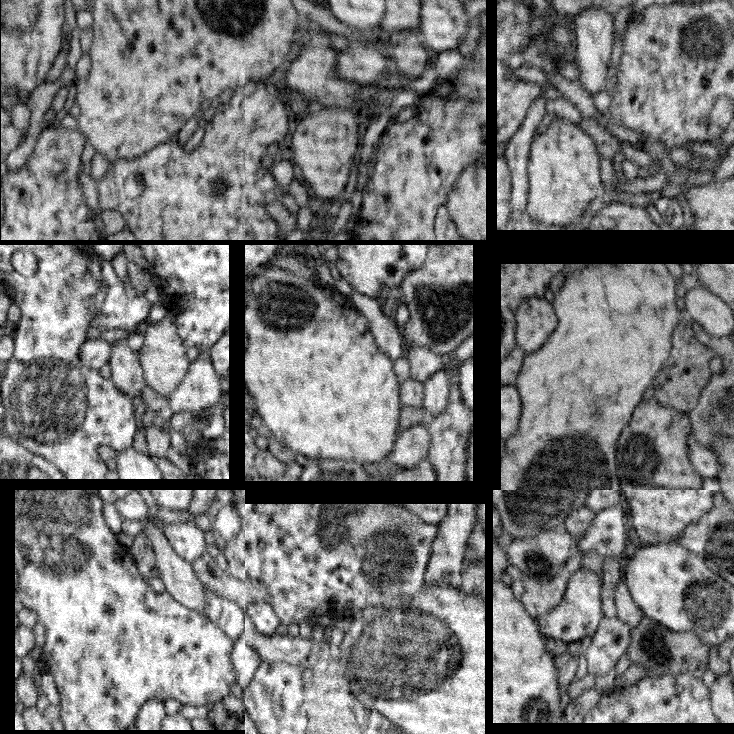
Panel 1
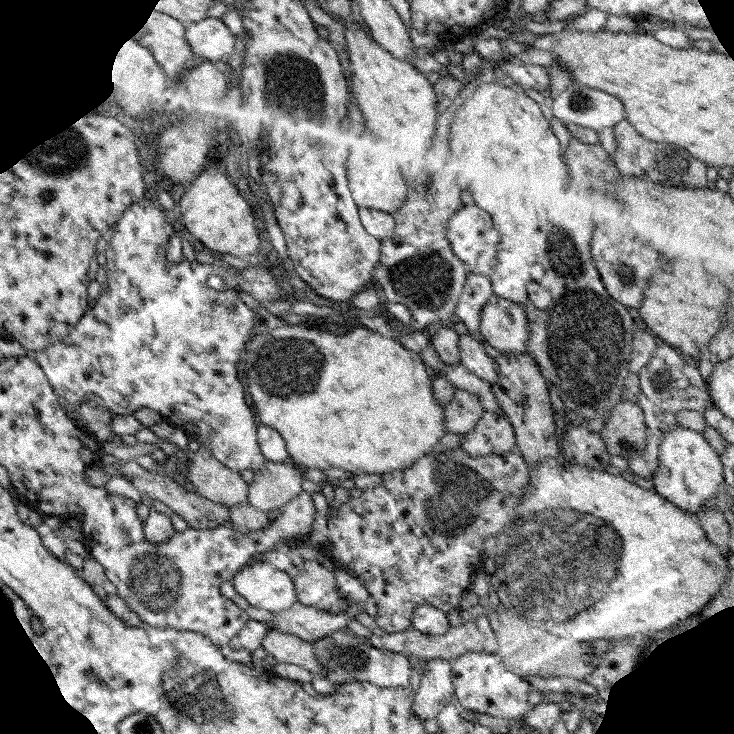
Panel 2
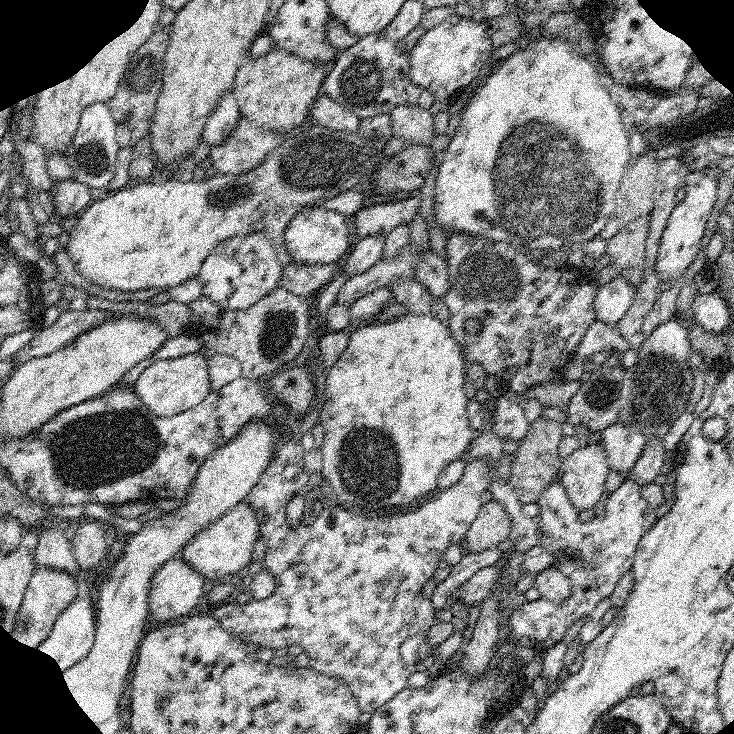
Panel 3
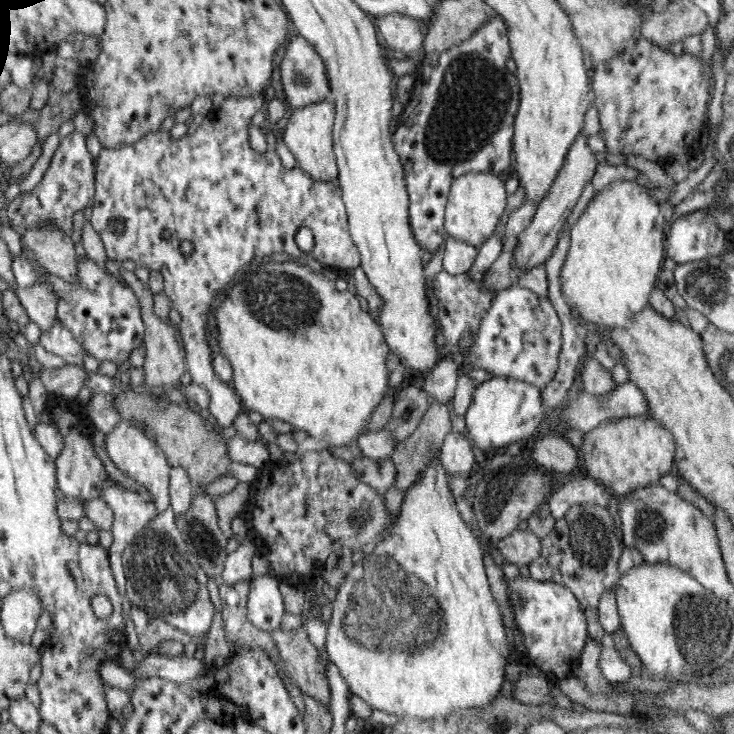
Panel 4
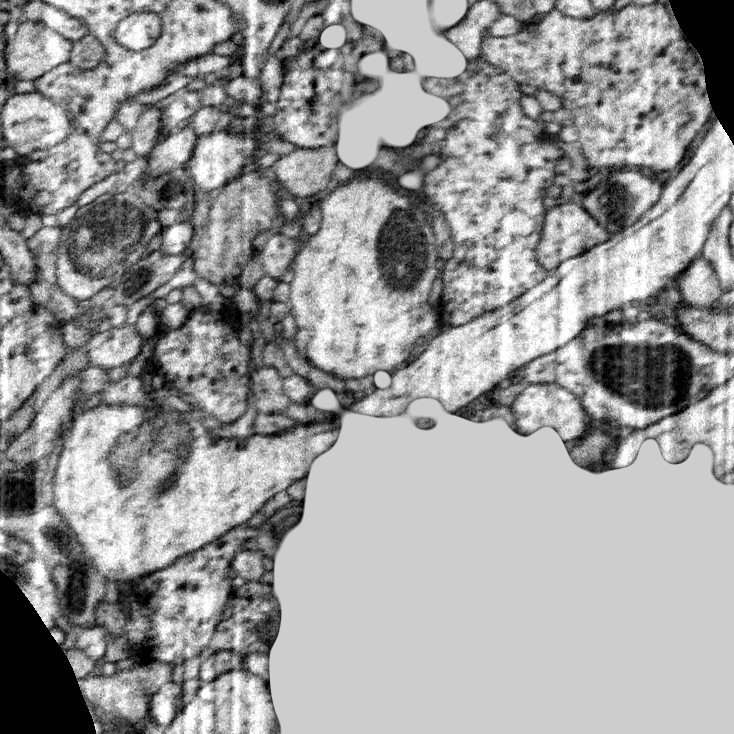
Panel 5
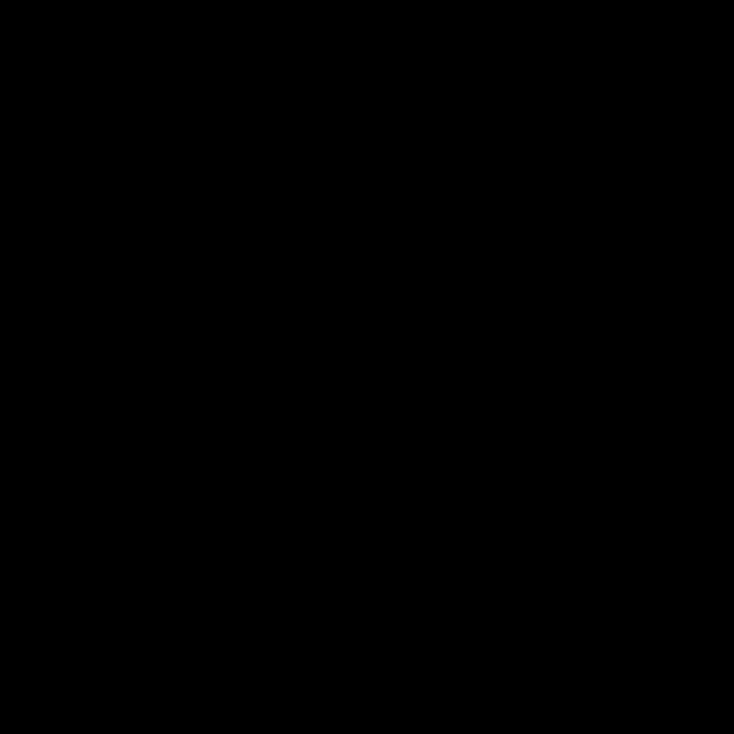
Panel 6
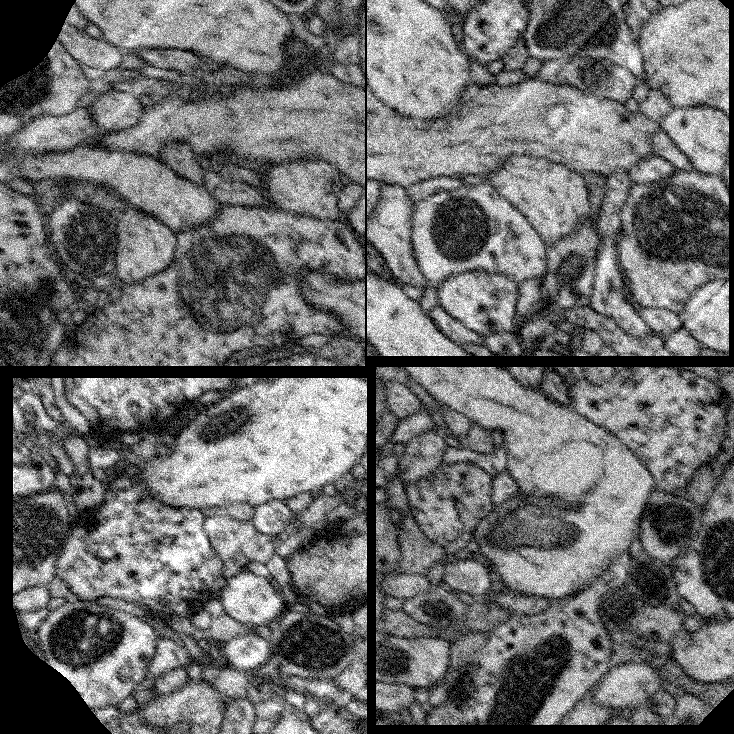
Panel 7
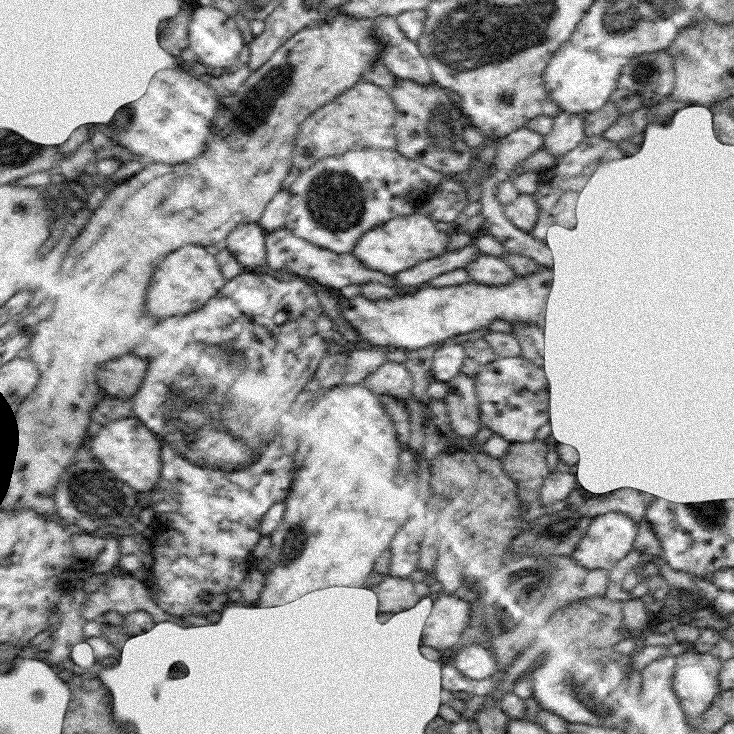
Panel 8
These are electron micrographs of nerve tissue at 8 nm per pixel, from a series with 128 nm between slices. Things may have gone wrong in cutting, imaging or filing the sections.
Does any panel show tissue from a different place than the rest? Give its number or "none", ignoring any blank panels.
none

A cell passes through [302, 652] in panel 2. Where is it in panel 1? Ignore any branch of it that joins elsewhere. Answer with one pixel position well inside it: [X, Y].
[178, 574]

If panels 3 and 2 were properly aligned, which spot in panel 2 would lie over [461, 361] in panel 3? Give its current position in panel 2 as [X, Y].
[378, 465]

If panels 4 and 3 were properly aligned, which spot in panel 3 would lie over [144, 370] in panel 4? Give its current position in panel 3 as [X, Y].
[509, 539]

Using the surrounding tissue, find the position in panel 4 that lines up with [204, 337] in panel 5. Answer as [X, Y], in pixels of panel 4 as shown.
[285, 511]

